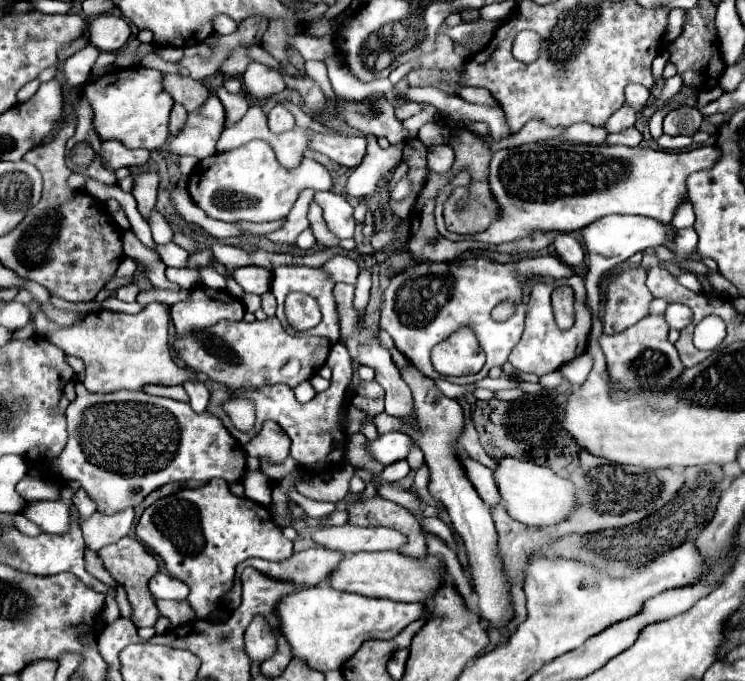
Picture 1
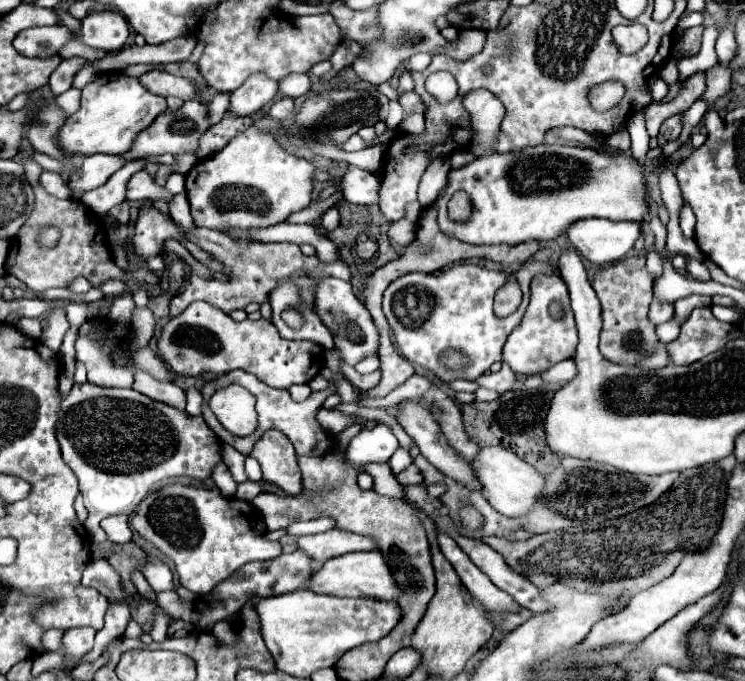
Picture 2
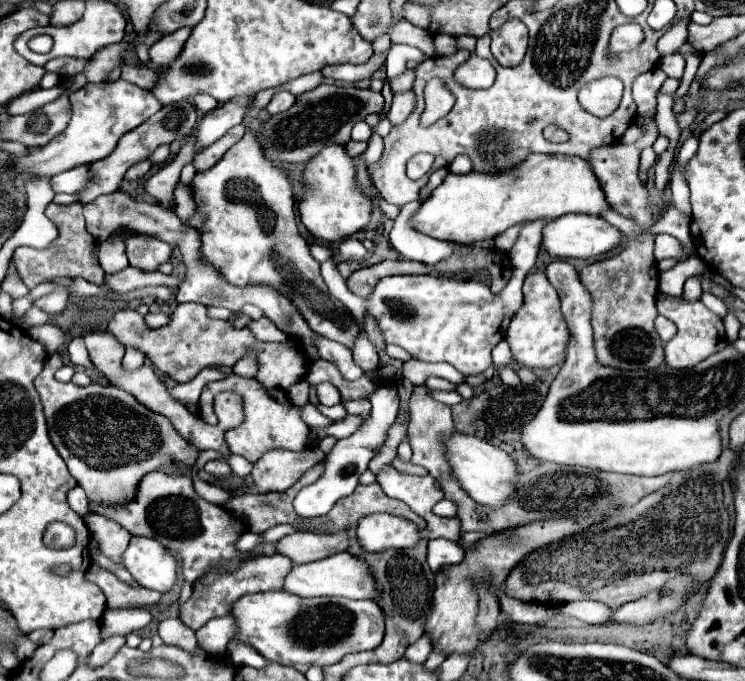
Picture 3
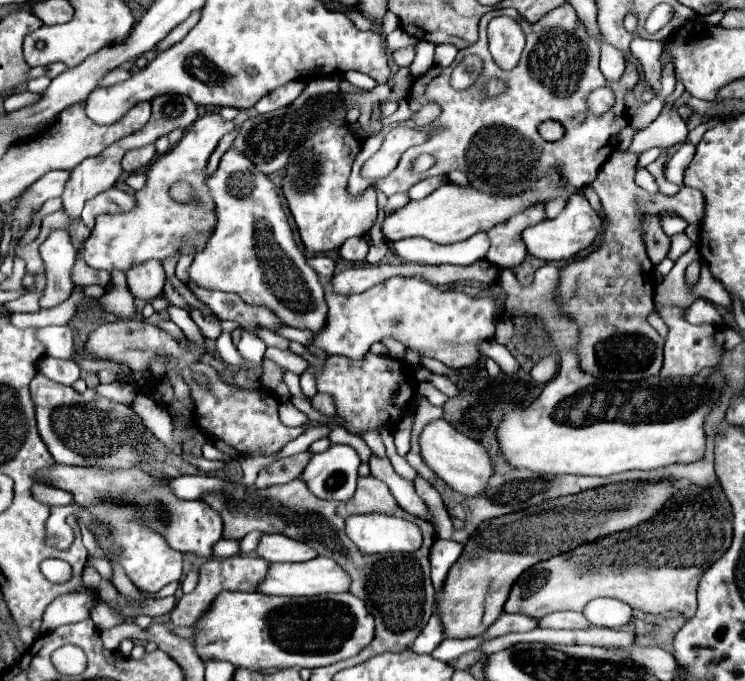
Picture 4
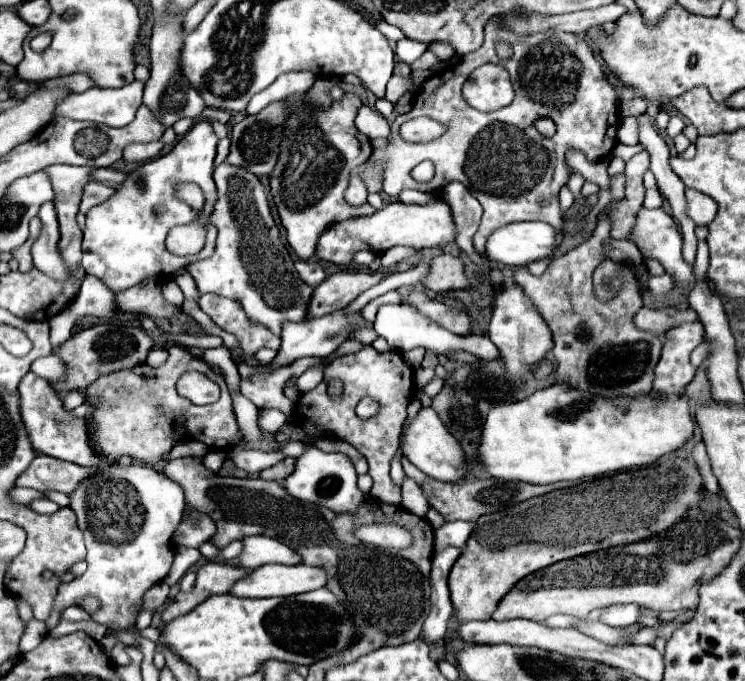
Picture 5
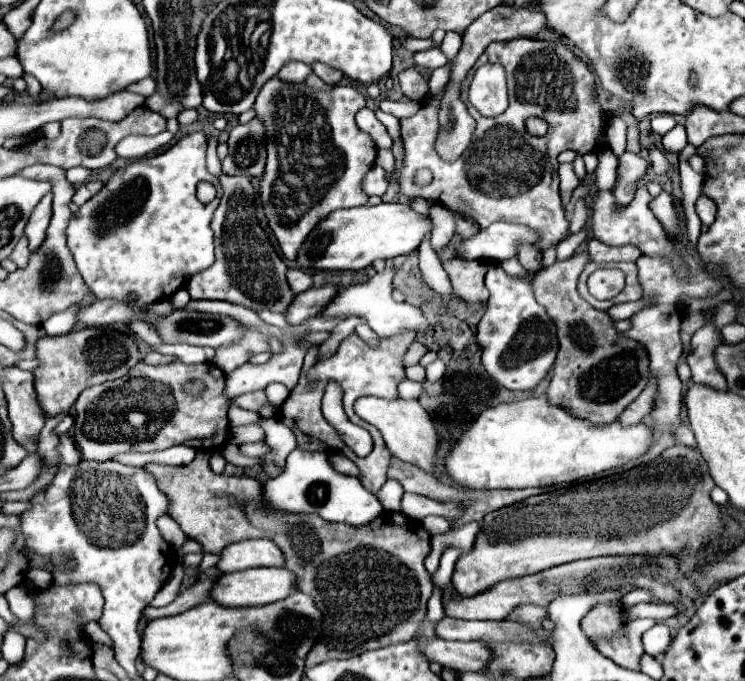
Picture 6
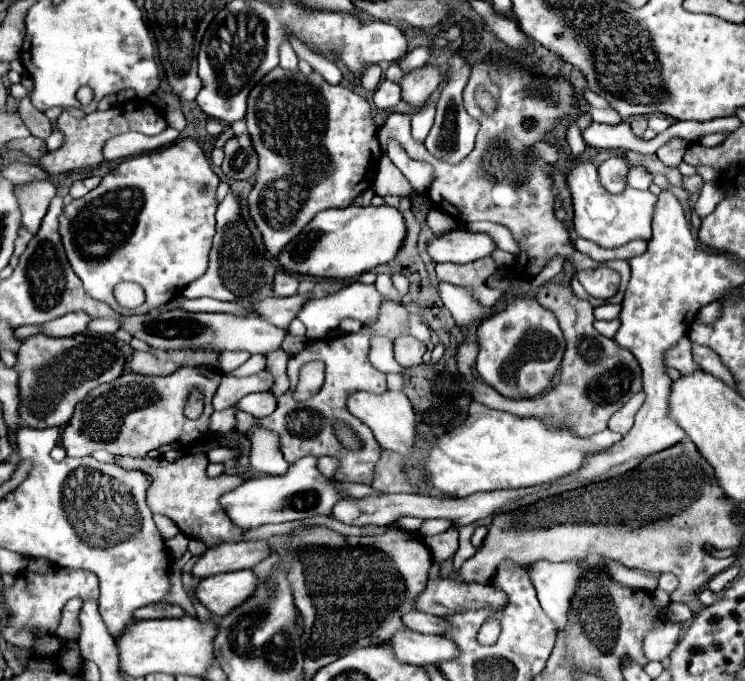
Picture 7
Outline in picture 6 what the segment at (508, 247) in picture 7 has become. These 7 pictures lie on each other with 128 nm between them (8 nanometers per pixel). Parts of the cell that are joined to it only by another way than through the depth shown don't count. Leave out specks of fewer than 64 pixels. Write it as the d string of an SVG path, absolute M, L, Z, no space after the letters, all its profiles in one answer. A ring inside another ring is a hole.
M520 248L518 260L526 266L526 270L538 270L542 266L542 252L534 248Z

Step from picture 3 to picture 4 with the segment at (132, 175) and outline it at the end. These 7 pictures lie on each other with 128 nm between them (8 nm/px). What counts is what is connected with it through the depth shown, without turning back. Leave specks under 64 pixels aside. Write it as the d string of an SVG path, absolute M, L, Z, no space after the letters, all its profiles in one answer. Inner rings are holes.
M150 144L150 146L144 146L144 148L138 148L138 150L132 150L124 156L122 160L122 168L124 172L128 174L134 174L146 166L150 166L154 156L156 156L156 148Z

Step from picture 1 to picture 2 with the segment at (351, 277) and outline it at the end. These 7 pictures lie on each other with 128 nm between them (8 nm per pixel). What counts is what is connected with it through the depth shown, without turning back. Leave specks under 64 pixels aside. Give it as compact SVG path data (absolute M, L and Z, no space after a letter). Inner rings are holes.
M196 228L192 234L184 232L184 236L226 264L224 274L230 276L230 284L220 284L218 280L204 280L192 272L190 284L184 288L182 294L176 294L170 302L170 318L182 314L196 300L208 302L210 306L220 308L226 314L230 314L232 310L244 310L246 304L252 300L262 304L264 300L268 300L270 290L280 280L292 280L296 284L300 284L300 292L306 302L314 300L314 292L316 292L314 288L322 278L332 276L332 278L340 278L340 280L350 280L350 266L346 262L334 260L330 264L324 264L316 256L304 256L300 252L300 246L292 244L292 242L262 243L252 242L252 240L250 242L236 240L232 236L226 236L226 234L222 234L218 230L210 230L210 228Z

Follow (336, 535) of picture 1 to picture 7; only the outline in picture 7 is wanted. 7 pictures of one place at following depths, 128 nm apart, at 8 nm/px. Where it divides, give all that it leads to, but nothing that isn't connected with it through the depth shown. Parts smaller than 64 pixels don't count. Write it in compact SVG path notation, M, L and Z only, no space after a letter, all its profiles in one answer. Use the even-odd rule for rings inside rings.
M266 540L254 542L224 542L216 548L206 550L202 558L196 560L192 574L196 578L214 576L220 572L234 572L244 568L254 568L258 562L266 560L272 554L272 548Z

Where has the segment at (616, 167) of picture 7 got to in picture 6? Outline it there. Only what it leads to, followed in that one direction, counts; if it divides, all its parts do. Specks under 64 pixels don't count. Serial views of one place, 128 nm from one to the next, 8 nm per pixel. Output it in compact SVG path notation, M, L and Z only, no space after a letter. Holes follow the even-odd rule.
M626 152L618 160L618 184L612 190L618 208L624 208L632 202L634 192L638 190L638 180L648 172L648 166L650 162L634 152Z

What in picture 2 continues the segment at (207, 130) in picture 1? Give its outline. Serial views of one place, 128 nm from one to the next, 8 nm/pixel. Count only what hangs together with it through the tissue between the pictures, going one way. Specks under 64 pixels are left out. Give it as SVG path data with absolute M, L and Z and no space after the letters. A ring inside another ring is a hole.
M190 100L176 112L166 110L164 114L160 114L154 120L152 128L146 128L138 136L138 142L132 146L132 150L122 154L122 156L128 156L128 160L134 160L140 156L158 156L158 154L166 154L166 152L170 152L170 154L186 154L186 152L194 154L198 150L198 142L200 142L202 134L208 130L206 114L208 114L208 106L200 100Z

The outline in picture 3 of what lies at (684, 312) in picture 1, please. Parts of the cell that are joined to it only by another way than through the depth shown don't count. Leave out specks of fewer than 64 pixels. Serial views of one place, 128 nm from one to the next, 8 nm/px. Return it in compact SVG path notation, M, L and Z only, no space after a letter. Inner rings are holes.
M688 278L684 284L684 294L680 296L684 302L698 302L702 296L702 288L700 288L700 280L696 278Z

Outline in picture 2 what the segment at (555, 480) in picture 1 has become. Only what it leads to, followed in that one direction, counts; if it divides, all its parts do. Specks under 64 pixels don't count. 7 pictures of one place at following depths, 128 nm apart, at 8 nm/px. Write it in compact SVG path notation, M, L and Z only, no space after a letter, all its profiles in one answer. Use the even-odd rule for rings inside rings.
M502 446L482 448L478 460L474 462L474 468L476 468L476 476L482 484L482 492L486 500L492 504L492 508L496 508L504 516L510 516L510 518L526 516L542 498L544 484L546 484L544 476L534 466L518 458L514 452L504 450Z

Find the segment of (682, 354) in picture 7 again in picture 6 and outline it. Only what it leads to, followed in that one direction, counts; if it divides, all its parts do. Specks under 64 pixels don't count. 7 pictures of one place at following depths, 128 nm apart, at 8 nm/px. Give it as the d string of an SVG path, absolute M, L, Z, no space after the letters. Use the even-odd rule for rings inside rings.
M714 324L702 326L692 336L692 348L686 356L686 362L692 368L692 380L696 384L706 384L716 390L728 390L728 382L714 360L714 348L720 344L722 340L716 326Z

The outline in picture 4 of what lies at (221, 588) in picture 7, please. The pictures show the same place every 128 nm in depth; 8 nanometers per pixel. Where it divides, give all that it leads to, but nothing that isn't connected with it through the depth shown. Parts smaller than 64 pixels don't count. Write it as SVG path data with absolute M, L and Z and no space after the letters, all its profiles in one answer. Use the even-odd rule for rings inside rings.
M318 556L314 560L300 562L300 564L272 564L268 570L268 576L264 578L258 590L264 594L276 594L276 596L320 596L328 592L348 592L350 576L332 558Z

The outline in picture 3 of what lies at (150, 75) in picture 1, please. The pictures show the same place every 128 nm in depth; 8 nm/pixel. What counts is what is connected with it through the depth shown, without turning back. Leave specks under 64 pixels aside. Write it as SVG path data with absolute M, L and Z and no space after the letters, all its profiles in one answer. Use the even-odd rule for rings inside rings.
M126 80L86 84L84 88L70 94L70 104L72 120L62 134L54 136L46 146L30 148L30 156L14 158L18 174L54 176L68 168L74 168L76 164L90 164L102 160L116 148L122 134L134 130L162 108L162 104L154 98L152 92Z

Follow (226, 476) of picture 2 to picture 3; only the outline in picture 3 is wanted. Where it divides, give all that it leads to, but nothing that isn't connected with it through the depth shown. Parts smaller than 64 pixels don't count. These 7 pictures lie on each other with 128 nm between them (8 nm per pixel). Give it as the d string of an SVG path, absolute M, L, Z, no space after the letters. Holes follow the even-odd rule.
M212 460L212 462L206 462L204 470L206 470L208 474L212 474L212 476L222 476L222 478L226 478L226 476L232 474L228 462L224 462L224 460Z

